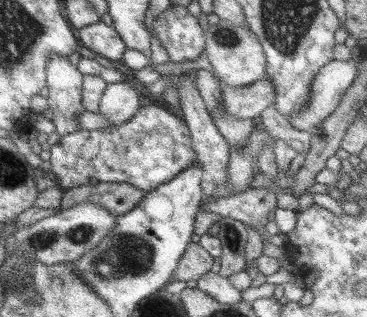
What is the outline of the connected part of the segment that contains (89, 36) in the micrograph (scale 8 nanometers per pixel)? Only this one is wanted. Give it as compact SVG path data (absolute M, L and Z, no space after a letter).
M100 20L97 24L89 24L75 31L80 44L95 52L96 55L108 58L116 64L121 63L122 54L127 46L114 27Z

